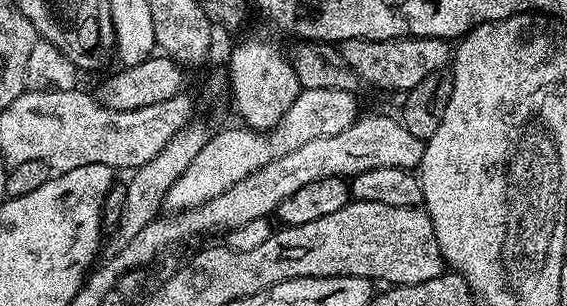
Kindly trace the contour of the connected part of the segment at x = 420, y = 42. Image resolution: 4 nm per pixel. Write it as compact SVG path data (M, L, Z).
M397 37L387 41L364 41L362 39L352 39L351 41L341 42L340 48L344 63L352 67L352 71L363 82L375 85L378 89L402 89L409 91L420 83L420 79L425 79L427 75L432 75L432 71L446 69L452 61L452 45L445 37Z

